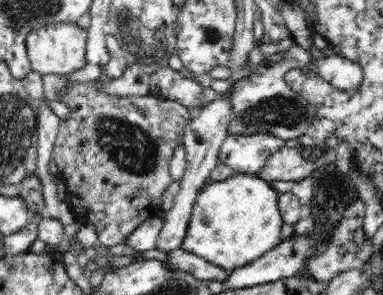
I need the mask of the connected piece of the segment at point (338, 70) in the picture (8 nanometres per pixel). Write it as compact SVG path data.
M336 53L315 59L308 69L344 93L354 92L364 83L364 67Z

